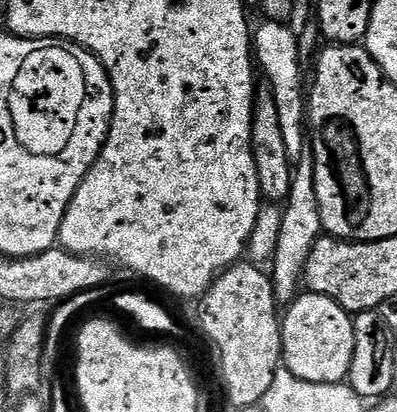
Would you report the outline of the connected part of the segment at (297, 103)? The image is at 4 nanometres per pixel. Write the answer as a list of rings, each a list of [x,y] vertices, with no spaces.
[[[264,20],[261,23],[254,30],[254,58],[262,74],[264,69],[268,77],[267,85],[278,104],[278,116],[282,119],[286,152],[295,160],[302,156],[302,144],[306,141],[306,78],[300,75],[300,40],[297,31],[292,31],[283,21]]]

